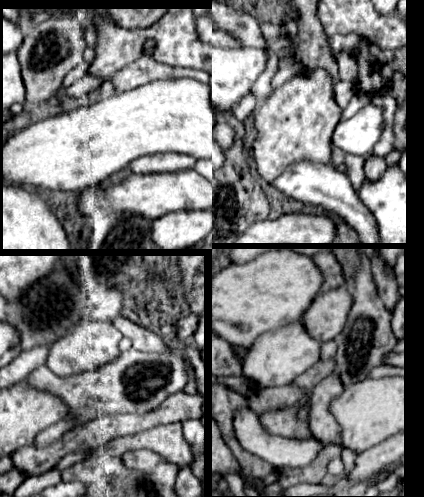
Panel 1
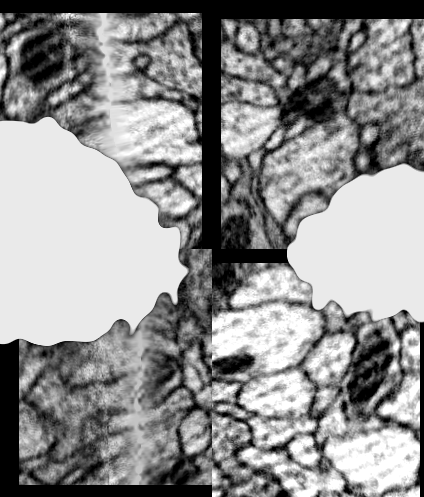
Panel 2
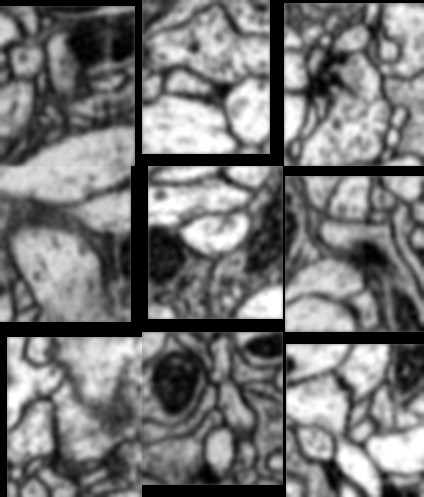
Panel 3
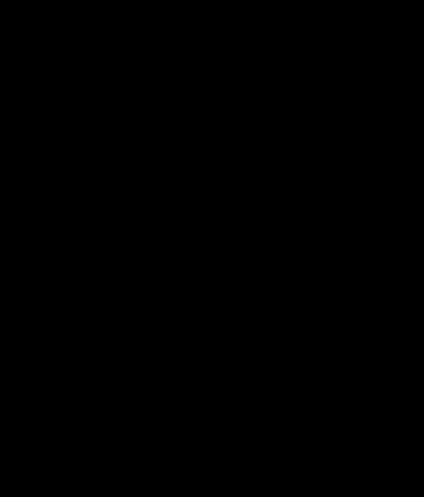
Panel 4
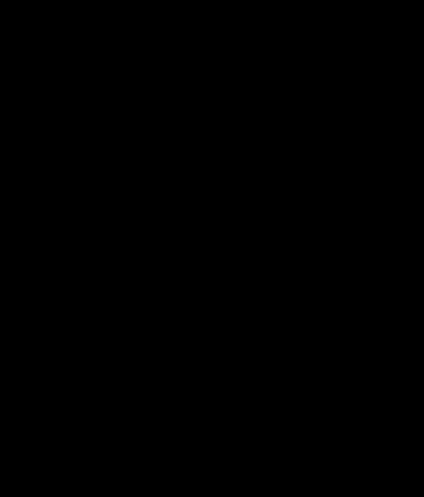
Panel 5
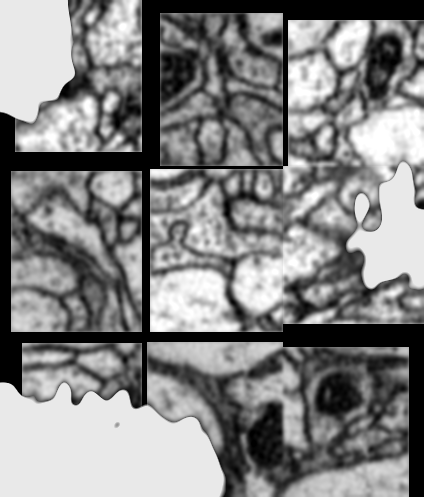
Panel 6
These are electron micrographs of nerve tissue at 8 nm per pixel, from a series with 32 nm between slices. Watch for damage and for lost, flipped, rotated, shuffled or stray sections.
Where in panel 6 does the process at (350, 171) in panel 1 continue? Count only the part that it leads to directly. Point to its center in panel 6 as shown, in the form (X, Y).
(108, 219)

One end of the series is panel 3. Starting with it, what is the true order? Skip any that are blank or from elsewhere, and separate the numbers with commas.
3, 2, 6, 1

